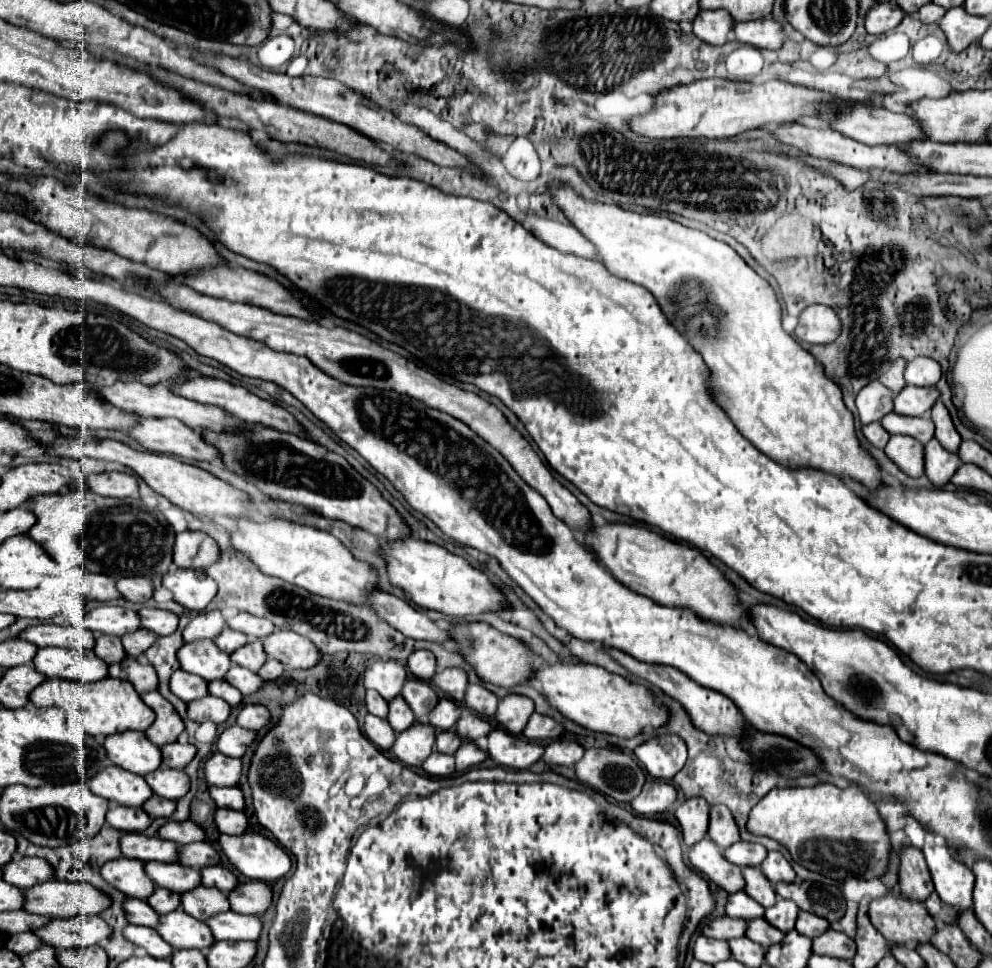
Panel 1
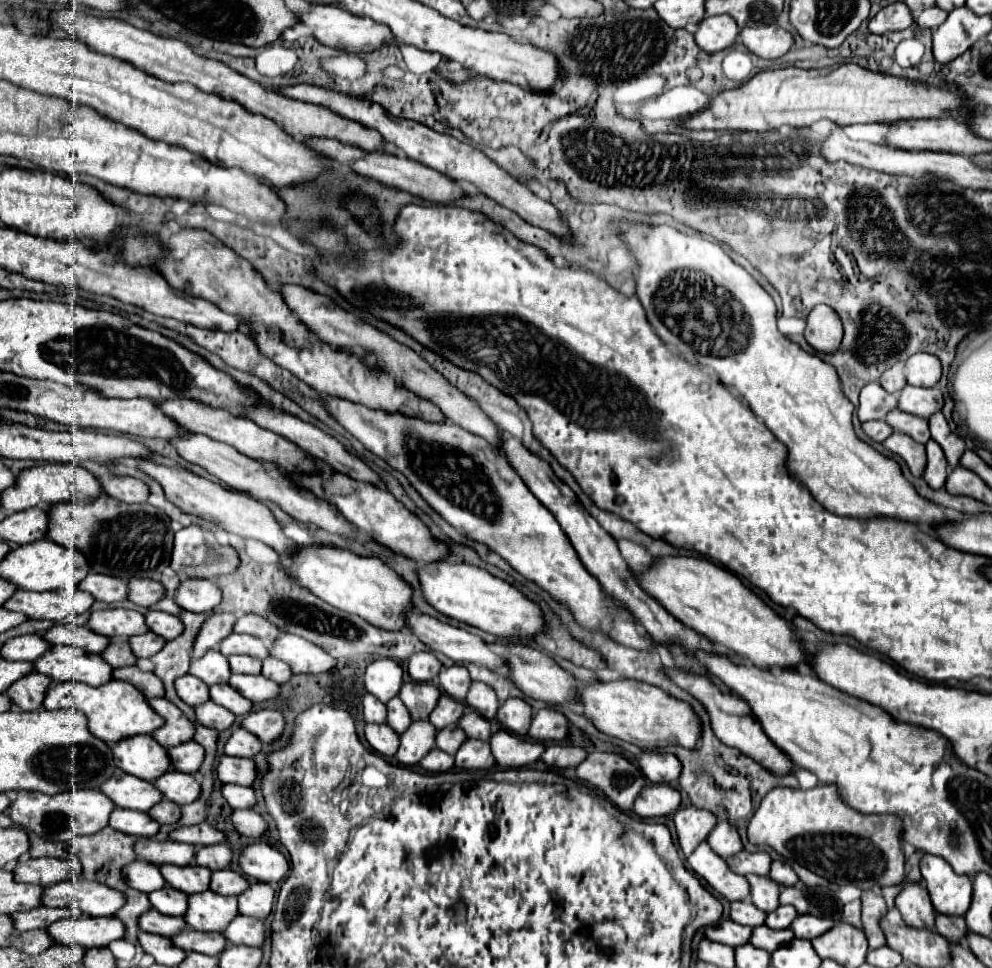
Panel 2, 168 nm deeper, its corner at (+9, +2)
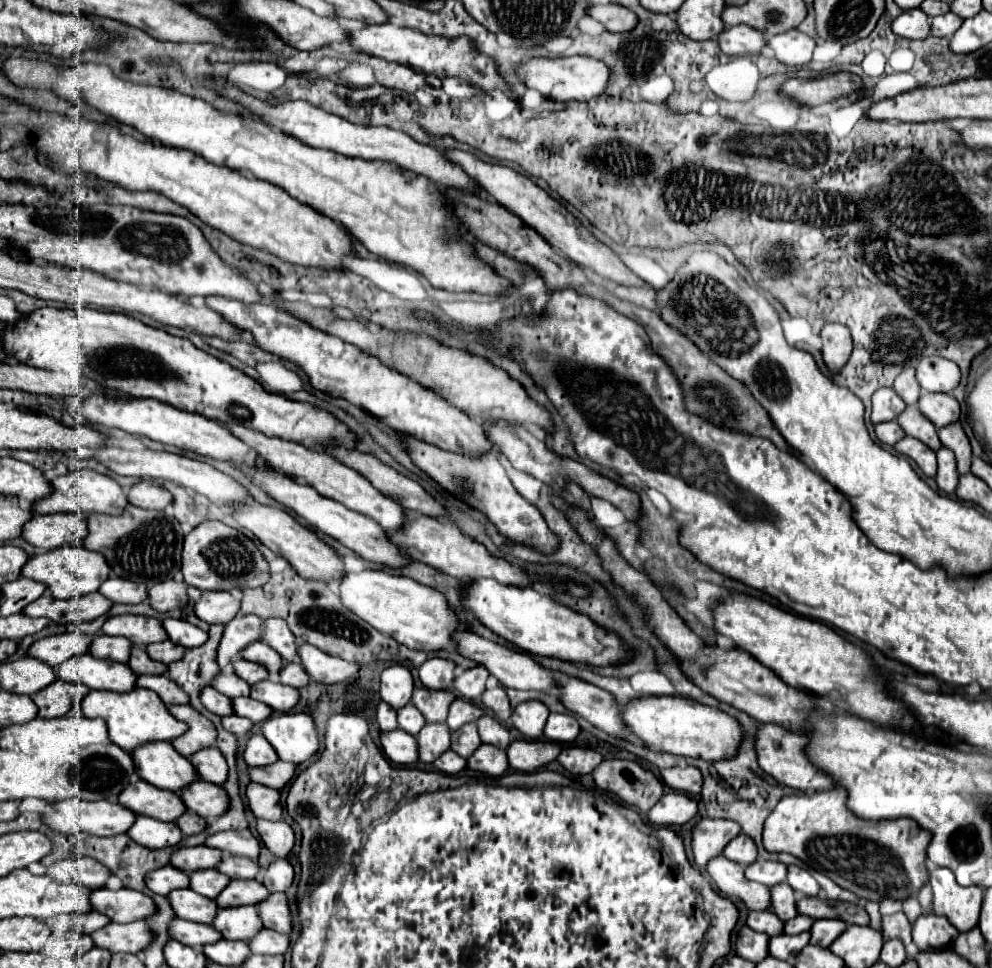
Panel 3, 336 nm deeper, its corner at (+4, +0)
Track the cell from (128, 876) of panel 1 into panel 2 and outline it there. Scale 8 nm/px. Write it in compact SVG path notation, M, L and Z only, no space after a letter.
M136 861L124 867L124 877L130 887L142 891L142 893L152 893L160 887L164 887L164 879L160 875L160 867L148 863L148 861Z

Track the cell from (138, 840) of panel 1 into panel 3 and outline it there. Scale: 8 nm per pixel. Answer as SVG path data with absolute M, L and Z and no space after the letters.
M197 845L197 847L175 847L171 853L169 863L185 873L197 871L197 869L211 869L217 867L217 861L221 861L221 851Z

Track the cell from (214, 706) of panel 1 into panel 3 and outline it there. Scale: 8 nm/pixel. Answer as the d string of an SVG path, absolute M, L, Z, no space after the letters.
M227 715L227 717L221 717L221 723L223 723L223 727L225 727L229 733L233 733L233 735L237 735L237 737L249 733L249 729L253 727L253 723L251 723L249 719L239 717L239 715Z

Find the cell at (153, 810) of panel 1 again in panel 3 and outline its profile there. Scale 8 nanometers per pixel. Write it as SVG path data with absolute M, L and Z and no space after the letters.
M185 811L185 813L183 813L175 823L177 823L177 827L179 827L185 835L199 833L199 831L203 831L205 825L207 825L207 821L201 819L199 815L195 815L193 811Z

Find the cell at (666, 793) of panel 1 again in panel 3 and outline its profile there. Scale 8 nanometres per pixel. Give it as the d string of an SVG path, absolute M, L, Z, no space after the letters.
M667 791L647 813L655 825L683 825L697 813L697 801L685 793Z

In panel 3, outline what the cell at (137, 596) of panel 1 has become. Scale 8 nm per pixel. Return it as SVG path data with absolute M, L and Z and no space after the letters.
M161 581L149 589L149 605L155 611L171 611L187 603L187 585L177 581Z

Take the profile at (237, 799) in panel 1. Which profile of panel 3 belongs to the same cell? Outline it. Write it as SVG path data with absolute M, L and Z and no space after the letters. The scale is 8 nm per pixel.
M249 783L245 789L245 797L249 803L249 809L253 811L255 817L259 819L269 819L277 821L281 819L281 805L279 805L279 791L269 789L265 785Z

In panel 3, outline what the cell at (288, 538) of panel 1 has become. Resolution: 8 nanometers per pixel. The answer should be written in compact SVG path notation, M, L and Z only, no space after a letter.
M365 569L361 573L345 573L339 581L341 603L351 609L365 623L395 641L417 651L455 649L451 633L457 629L457 617L449 609L443 593L425 587L405 575L391 575L385 571Z

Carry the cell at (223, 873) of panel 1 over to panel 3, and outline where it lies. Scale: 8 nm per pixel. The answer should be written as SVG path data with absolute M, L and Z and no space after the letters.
M231 879L229 885L215 899L219 907L241 907L241 905L257 905L269 895L265 885L255 879Z

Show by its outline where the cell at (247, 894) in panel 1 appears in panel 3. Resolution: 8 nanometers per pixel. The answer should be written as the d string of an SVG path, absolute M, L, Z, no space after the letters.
M271 893L265 901L257 905L259 917L263 921L263 927L289 933L291 931L291 915L289 915L289 901L285 893Z

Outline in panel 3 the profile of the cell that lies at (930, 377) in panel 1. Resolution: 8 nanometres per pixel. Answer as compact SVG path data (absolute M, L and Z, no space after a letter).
M923 357L917 365L917 381L923 391L951 393L961 379L957 365L943 357Z

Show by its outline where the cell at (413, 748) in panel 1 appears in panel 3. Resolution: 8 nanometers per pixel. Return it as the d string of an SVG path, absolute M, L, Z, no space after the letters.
M427 723L417 735L419 761L433 763L441 753L445 753L445 749L449 749L449 737L451 731L445 723Z

